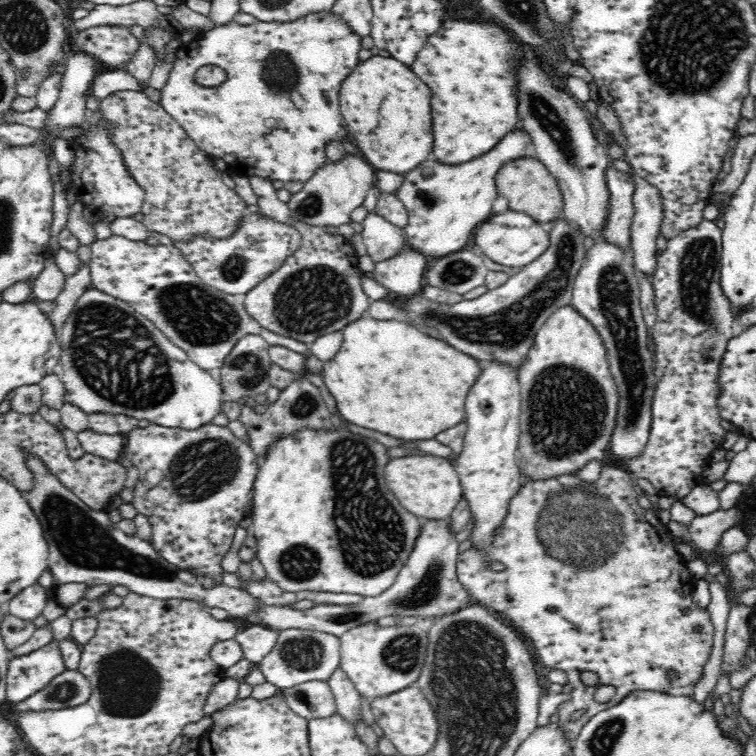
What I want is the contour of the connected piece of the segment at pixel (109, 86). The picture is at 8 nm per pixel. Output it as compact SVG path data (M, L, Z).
M116 68L115 70L104 70L103 73L95 77L91 85L90 94L102 101L104 98L114 94L114 92L122 92L124 90L136 92L142 91L143 87L128 71Z

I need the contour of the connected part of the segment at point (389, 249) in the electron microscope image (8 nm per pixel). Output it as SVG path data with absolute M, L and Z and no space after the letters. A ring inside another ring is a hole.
M378 214L366 216L361 223L363 230L361 236L367 249L367 254L374 263L388 260L407 248L404 229L395 224L388 223Z

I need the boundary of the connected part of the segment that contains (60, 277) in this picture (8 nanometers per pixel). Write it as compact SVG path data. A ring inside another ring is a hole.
M49 257L44 260L44 270L40 276L32 282L32 299L43 301L54 301L58 294L64 290L66 275L60 270L60 267Z

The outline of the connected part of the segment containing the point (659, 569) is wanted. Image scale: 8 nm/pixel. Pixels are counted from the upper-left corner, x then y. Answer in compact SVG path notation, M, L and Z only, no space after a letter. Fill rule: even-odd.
M603 466L598 480L592 480L592 484L582 482L576 474L567 474L549 478L550 480L532 480L530 477L523 477L523 483L519 492L510 500L508 504L508 514L502 522L500 528L496 528L494 540L490 546L479 548L472 546L457 557L457 577L462 586L474 601L484 606L490 606L502 614L506 614L512 622L512 626L527 638L530 638L534 646L535 656L540 658L542 664L552 669L564 670L567 674L568 682L573 690L568 695L569 698L558 706L558 725L566 734L566 739L573 741L580 734L582 727L599 712L616 706L622 699L630 696L634 691L658 691L670 694L671 692L680 693L690 690L695 684L700 682L704 674L704 666L710 658L712 643L714 640L714 626L710 621L710 615L706 609L698 607L692 599L692 592L696 586L696 579L687 567L686 562L677 553L677 544L674 542L673 534L668 530L667 524L662 523L658 516L642 508L636 499L637 493L634 484L630 479L630 472L626 472L617 467ZM493 564L504 565L502 572L491 570ZM584 670L596 672L599 676L599 684L610 684L616 688L616 696L606 703L594 700L595 687L588 687L580 680L580 674ZM668 670L674 670L674 680L668 677Z

